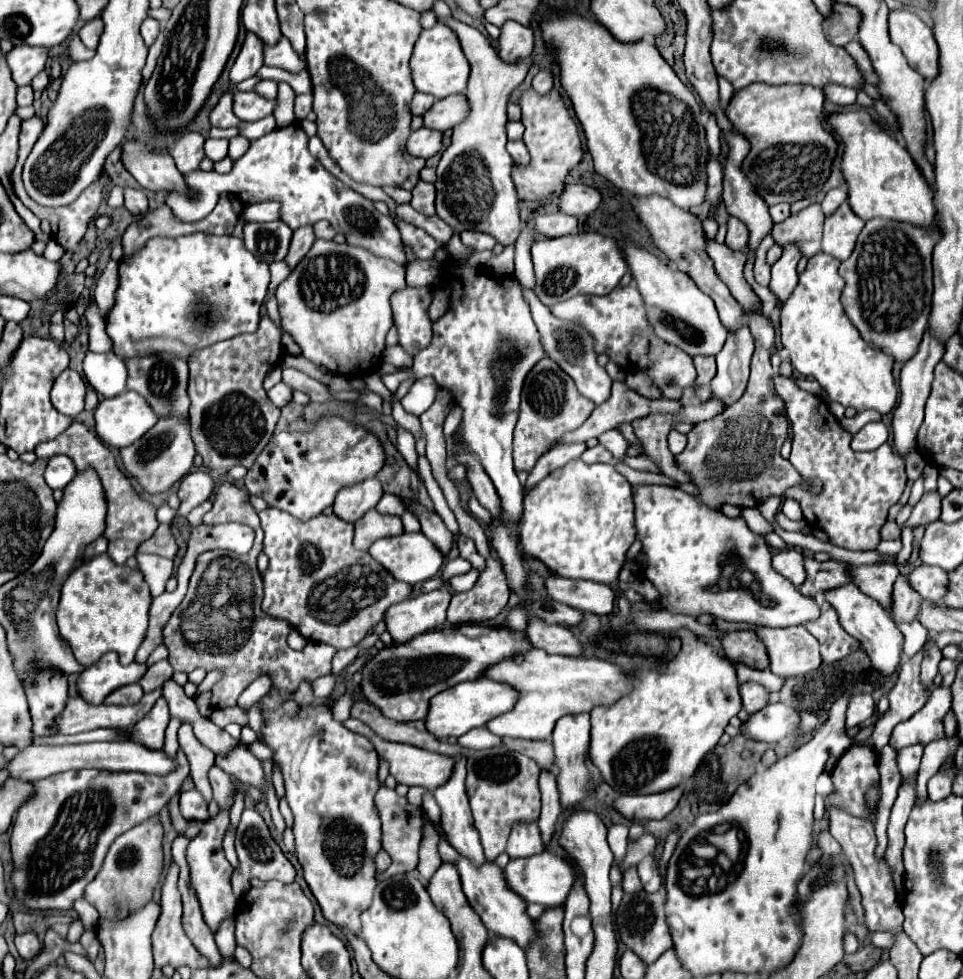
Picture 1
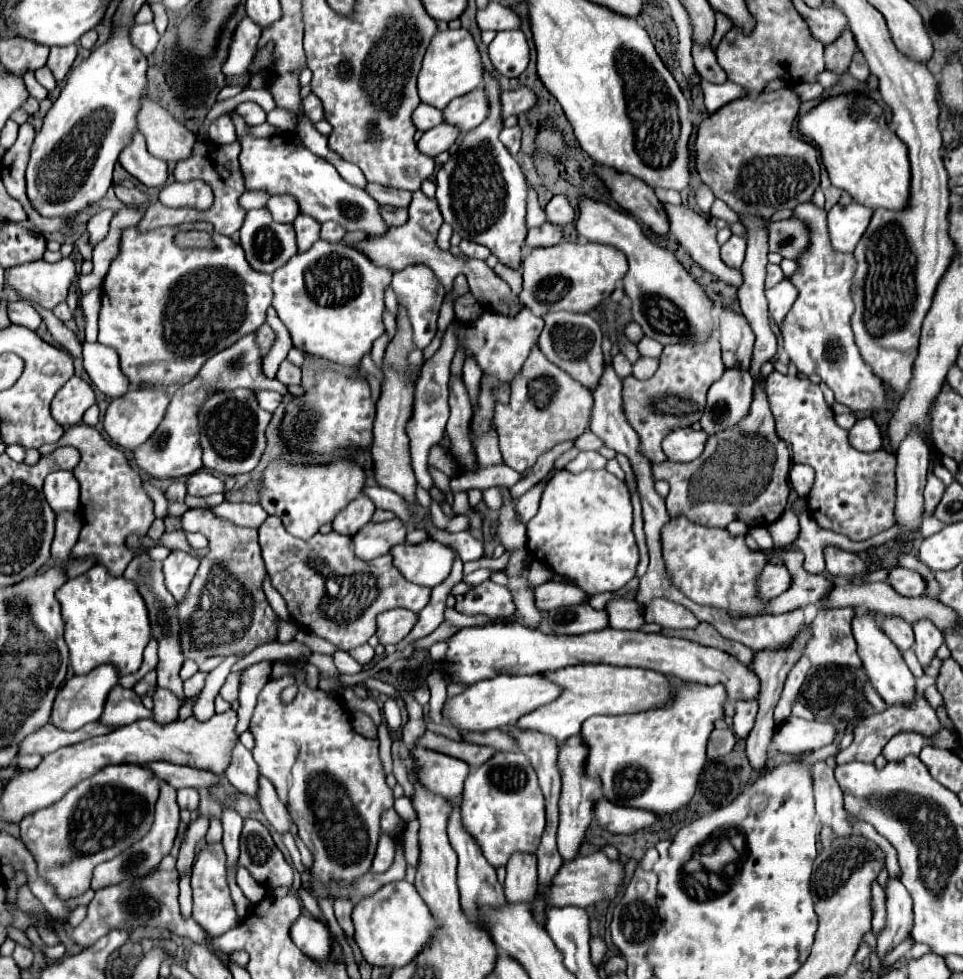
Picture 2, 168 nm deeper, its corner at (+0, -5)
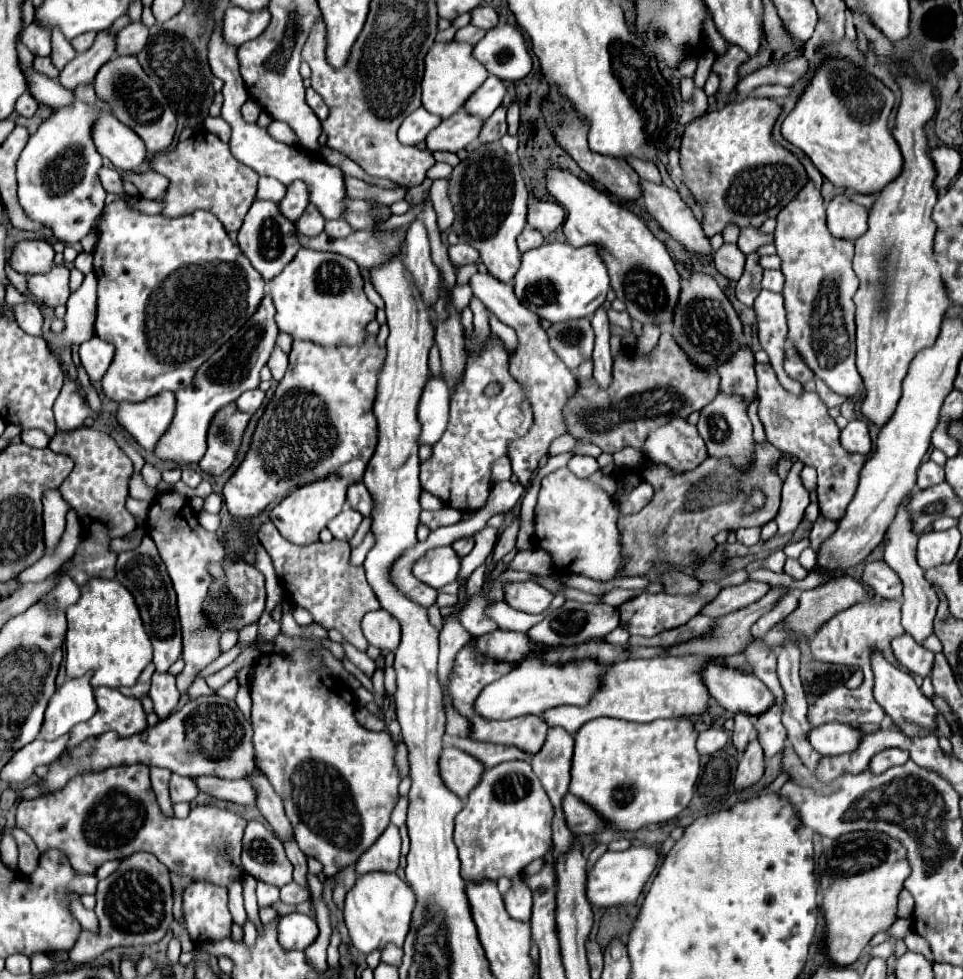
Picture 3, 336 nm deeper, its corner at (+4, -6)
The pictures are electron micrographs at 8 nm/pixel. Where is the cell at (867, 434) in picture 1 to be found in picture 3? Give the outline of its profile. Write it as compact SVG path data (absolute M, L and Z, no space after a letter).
M855 419L847 423L847 427L841 431L841 445L849 453L867 455L871 451L871 437L869 437L867 423L863 419Z

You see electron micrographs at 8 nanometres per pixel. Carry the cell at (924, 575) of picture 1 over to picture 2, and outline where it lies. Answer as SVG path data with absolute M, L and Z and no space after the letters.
M897 566L889 572L887 584L903 596L921 596L925 590L925 580L917 572L903 566Z

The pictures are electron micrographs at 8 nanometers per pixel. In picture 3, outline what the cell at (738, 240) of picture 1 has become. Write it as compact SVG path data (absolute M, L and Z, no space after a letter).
M723 243L723 247L713 253L713 263L721 275L725 275L731 281L737 281L743 273L745 255L735 243Z

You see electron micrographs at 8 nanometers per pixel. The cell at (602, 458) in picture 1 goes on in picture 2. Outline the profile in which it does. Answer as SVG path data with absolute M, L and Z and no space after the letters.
M579 452L579 456L565 466L565 470L579 474L583 470L601 470L605 468L605 464L607 460L599 452Z

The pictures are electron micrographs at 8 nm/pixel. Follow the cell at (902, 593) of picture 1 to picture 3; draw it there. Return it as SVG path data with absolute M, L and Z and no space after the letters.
M903 633L897 639L891 641L891 649L895 659L911 673L917 673L921 677L927 677L933 667L933 653L927 651L925 647L917 645L911 635Z

